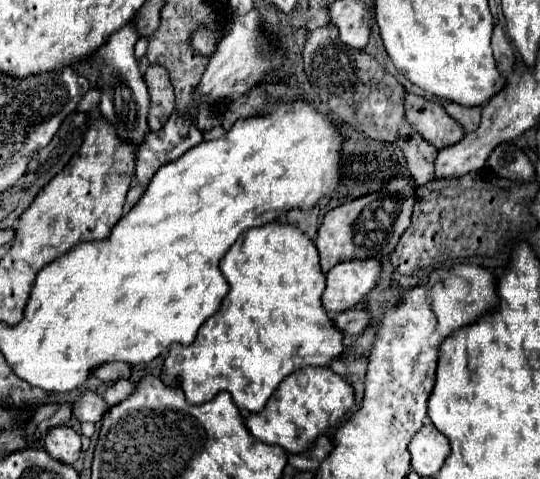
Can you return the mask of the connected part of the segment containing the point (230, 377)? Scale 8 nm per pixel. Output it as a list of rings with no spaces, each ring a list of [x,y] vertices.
[[[268,223],[264,227],[244,231],[222,257],[220,269],[230,285],[220,311],[200,327],[198,337],[192,345],[172,345],[160,371],[160,379],[166,385],[180,387],[190,405],[202,405],[210,401],[218,391],[228,391],[240,409],[258,413],[264,409],[272,393],[276,393],[278,385],[298,367],[322,363],[330,367],[334,359],[342,357],[346,349],[346,335],[334,325],[322,305],[326,277],[318,265],[318,249],[296,227]]]

